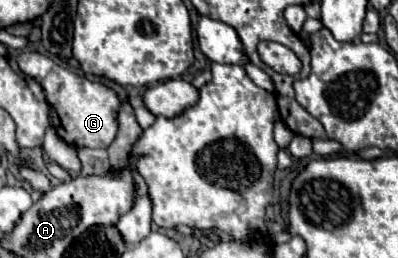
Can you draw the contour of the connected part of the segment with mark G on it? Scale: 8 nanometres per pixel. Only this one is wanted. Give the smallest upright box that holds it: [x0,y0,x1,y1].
[17,52,121,148]

